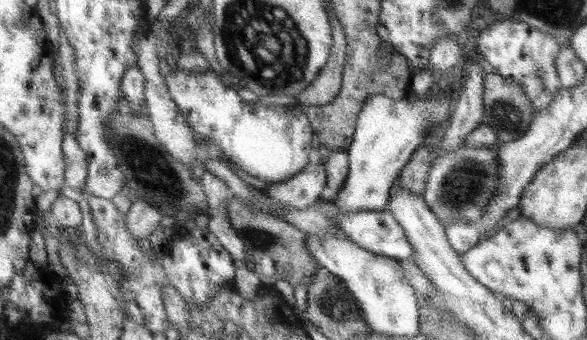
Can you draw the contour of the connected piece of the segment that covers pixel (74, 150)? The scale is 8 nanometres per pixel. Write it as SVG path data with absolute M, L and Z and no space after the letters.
M67 130L63 134L63 157L65 157L65 186L81 190L87 178L87 157L77 139Z

